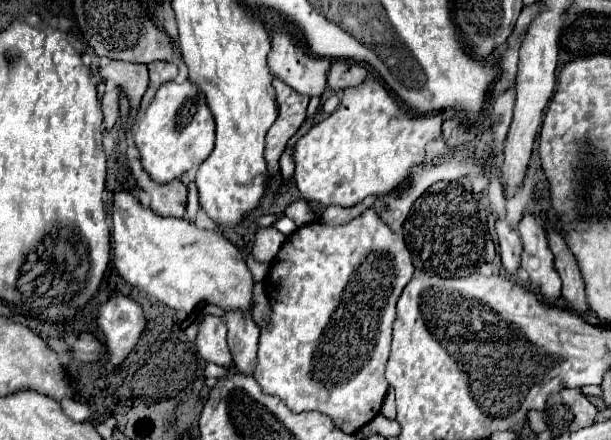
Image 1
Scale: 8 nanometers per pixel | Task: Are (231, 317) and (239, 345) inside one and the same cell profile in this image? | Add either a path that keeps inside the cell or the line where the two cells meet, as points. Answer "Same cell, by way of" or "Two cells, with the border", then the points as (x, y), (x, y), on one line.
Same cell, by way of (235, 341)

